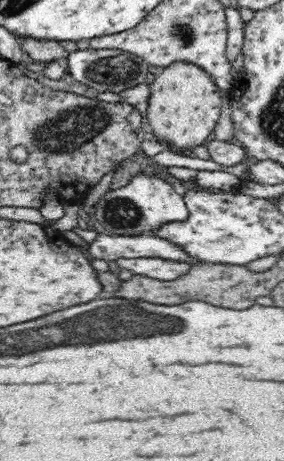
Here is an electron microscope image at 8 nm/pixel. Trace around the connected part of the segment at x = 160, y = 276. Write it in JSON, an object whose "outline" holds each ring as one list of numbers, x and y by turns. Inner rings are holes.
{"outline":[[161,257,123,258,114,263,134,275,143,275,162,281,177,280,185,276,192,268,189,262,178,262]]}

